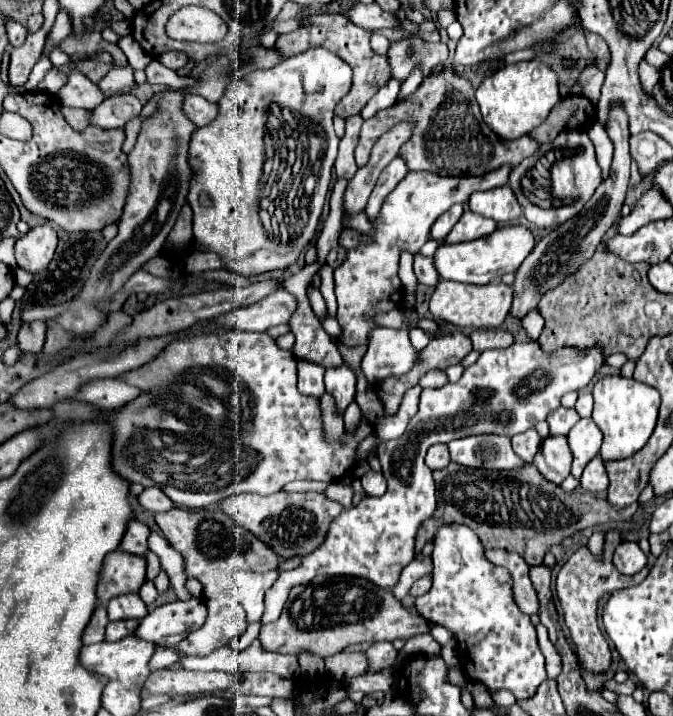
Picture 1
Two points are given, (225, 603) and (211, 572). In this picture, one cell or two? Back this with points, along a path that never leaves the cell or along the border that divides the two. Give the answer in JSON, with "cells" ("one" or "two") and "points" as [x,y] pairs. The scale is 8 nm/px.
{"cells":"one","points":[[213,588]]}

